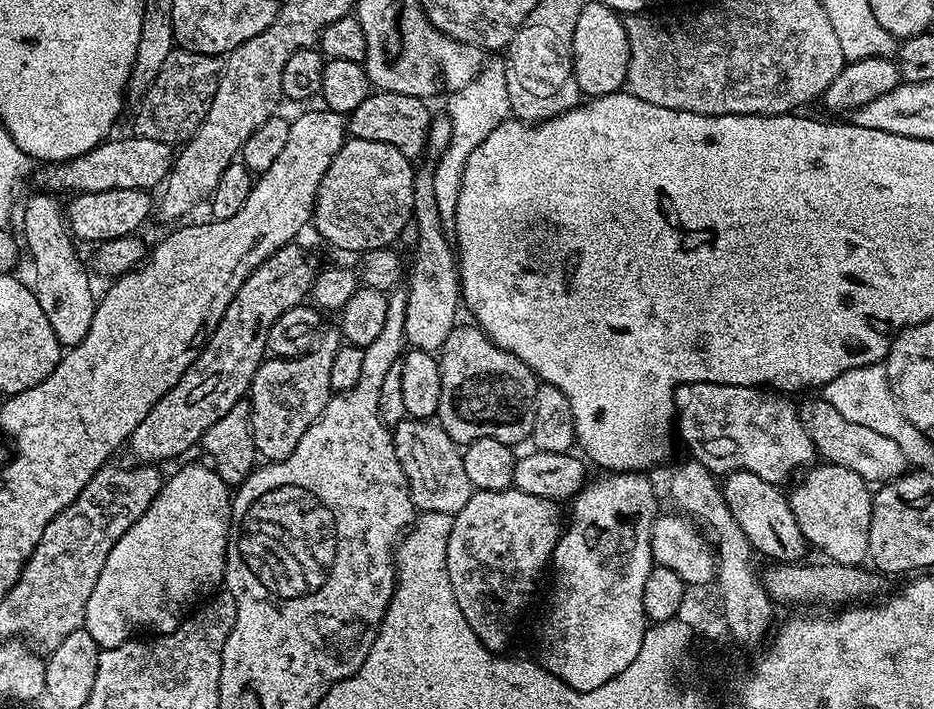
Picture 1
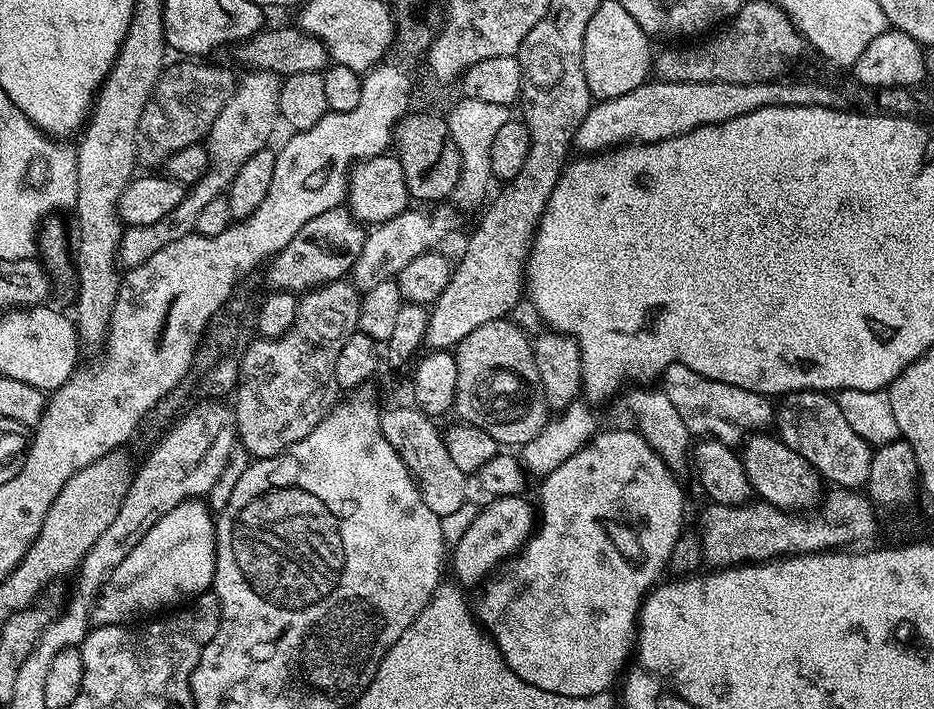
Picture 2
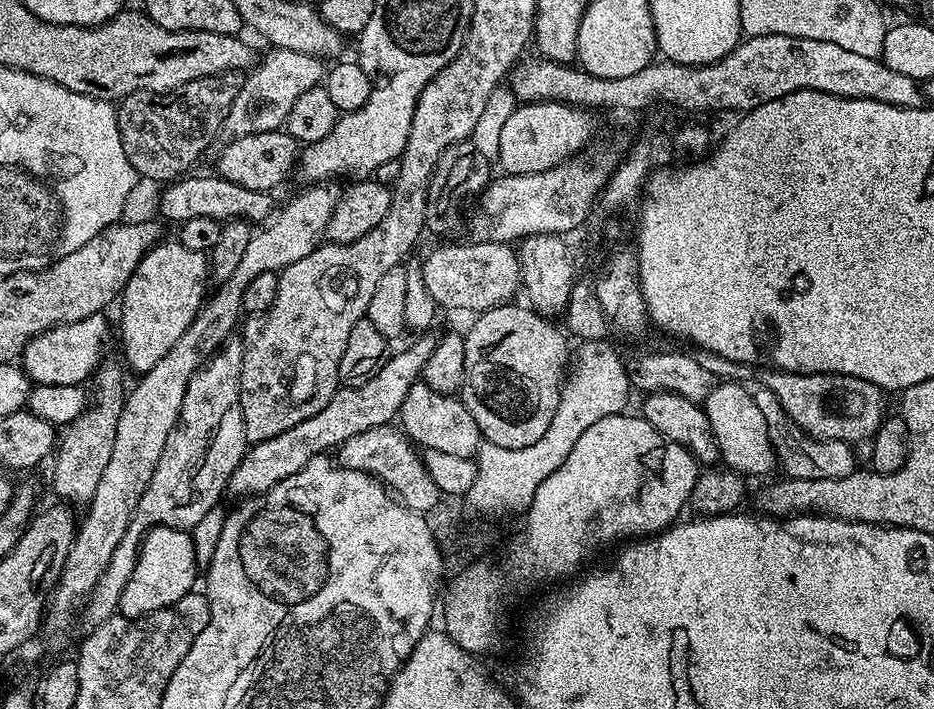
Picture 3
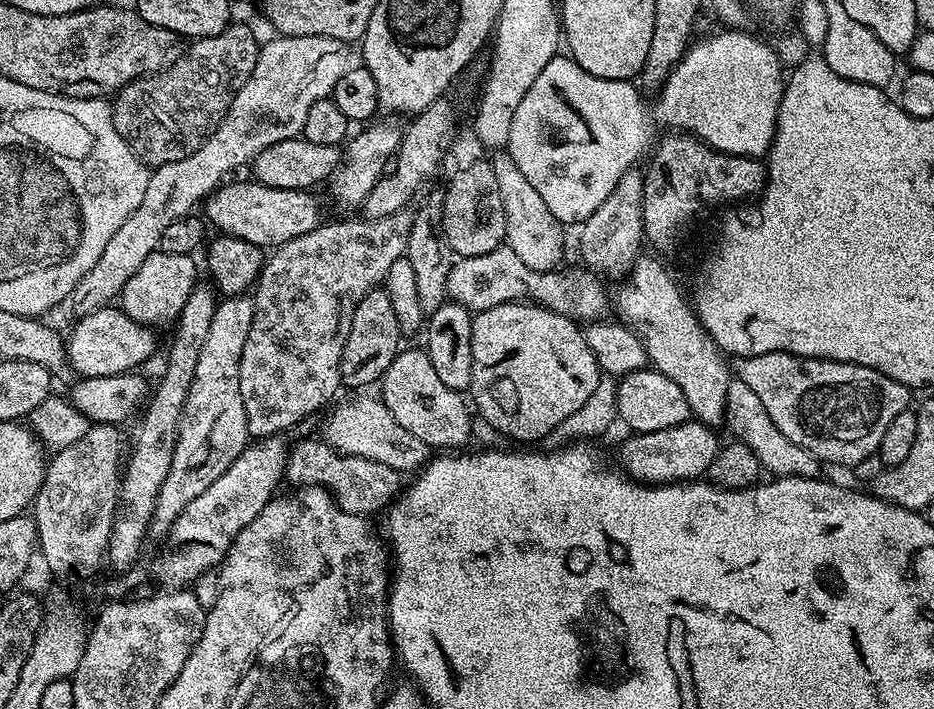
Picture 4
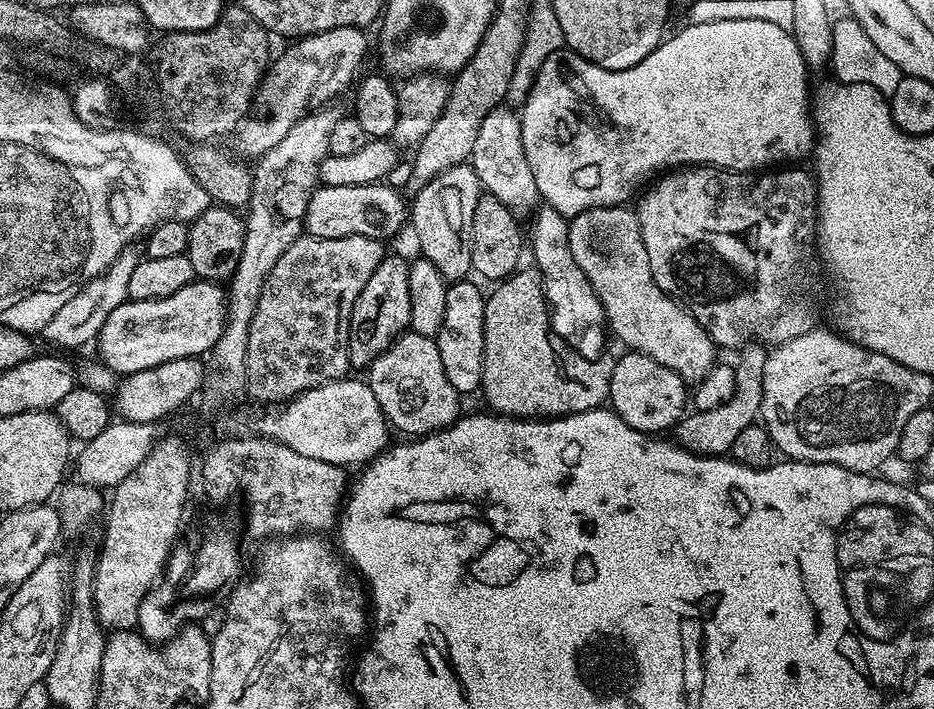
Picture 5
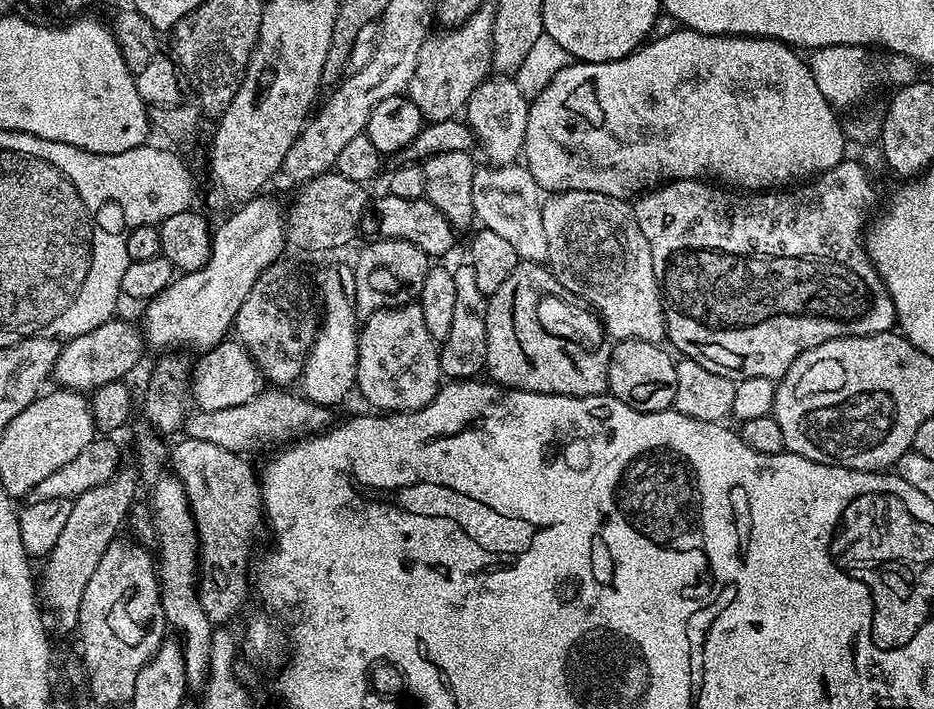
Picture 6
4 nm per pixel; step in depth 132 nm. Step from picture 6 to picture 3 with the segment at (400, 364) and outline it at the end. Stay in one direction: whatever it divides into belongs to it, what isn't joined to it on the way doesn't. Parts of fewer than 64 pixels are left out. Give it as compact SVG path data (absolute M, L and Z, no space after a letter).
M422 382L410 386L410 394L406 394L400 407L398 424L413 445L424 450L438 450L439 453L468 460L473 459L480 451L482 437L478 422L474 422L474 414L466 410L463 400L446 392L430 390L430 386Z

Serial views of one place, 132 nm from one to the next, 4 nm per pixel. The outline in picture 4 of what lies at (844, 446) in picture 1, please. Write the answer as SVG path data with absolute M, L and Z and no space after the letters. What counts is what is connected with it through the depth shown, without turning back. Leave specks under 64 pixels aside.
M735 378L732 379L728 387L726 426L736 435L733 437L739 443L749 444L754 450L760 467L765 473L772 472L768 474L773 477L819 477L821 475L821 460L814 454L810 454L810 450L802 450L802 446L790 442L790 438L786 438L786 434L782 434L782 430L778 430L778 426L774 426L774 422L770 419L770 414L766 414L766 406L762 406L762 401L758 398L758 394L754 394L754 390L750 390L750 386L746 386L746 382Z

